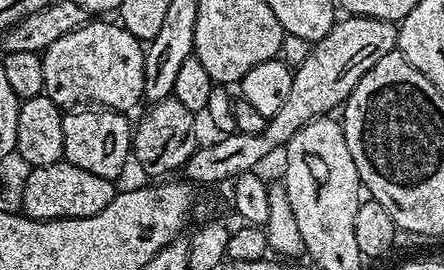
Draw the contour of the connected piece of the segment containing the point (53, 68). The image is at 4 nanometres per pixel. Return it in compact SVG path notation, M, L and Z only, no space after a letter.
M108 19L89 20L87 25L78 27L78 31L70 31L70 35L62 35L58 43L44 50L43 96L61 107L80 107L91 103L96 107L129 111L136 104L141 104L144 95L144 50L142 42L130 35L130 31L126 31L123 25L111 25Z

